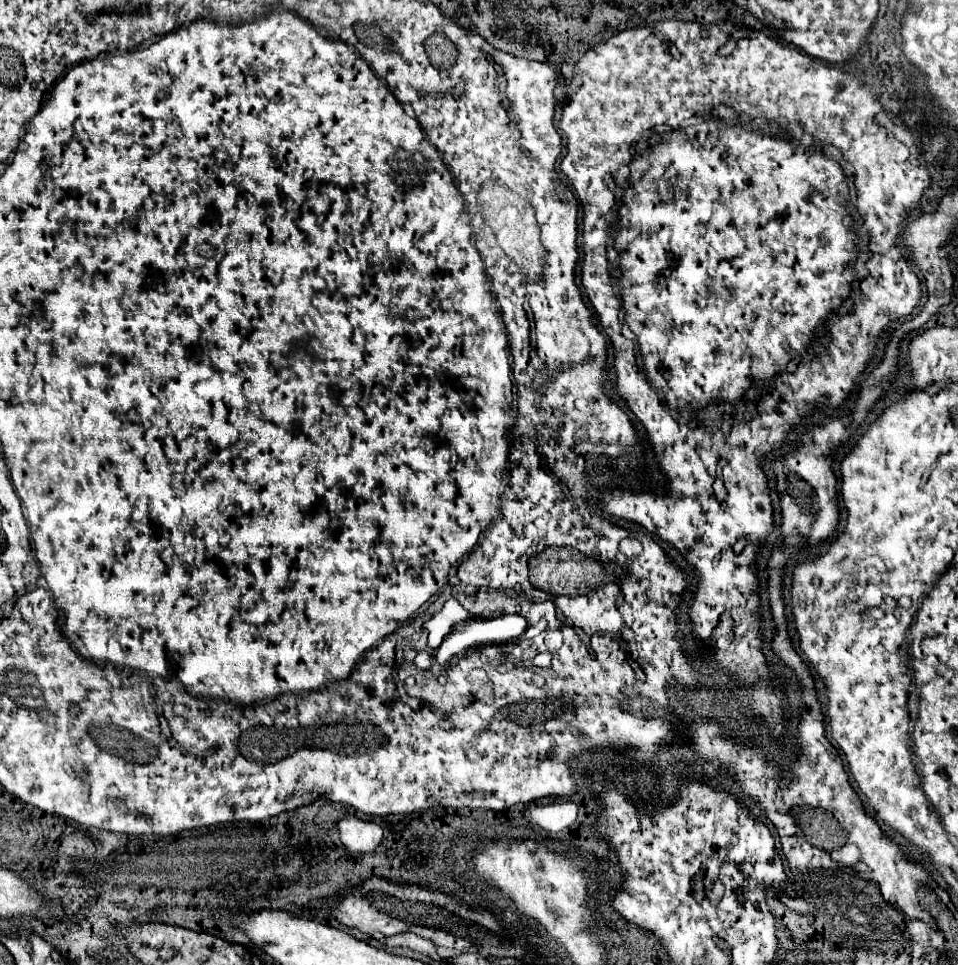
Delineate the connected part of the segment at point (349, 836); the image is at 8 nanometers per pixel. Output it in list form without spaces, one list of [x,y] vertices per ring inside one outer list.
[[[352,815],[338,821],[340,841],[350,853],[370,853],[382,841],[382,827],[372,821],[362,821]]]

